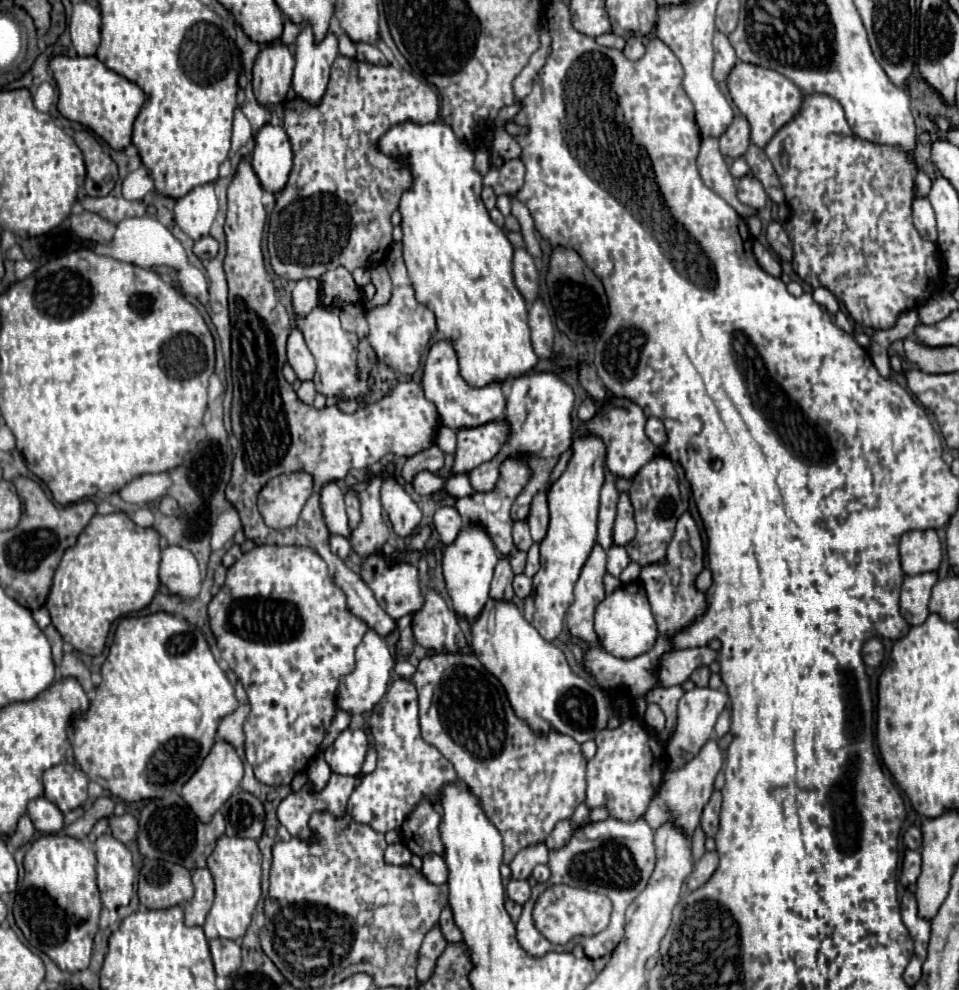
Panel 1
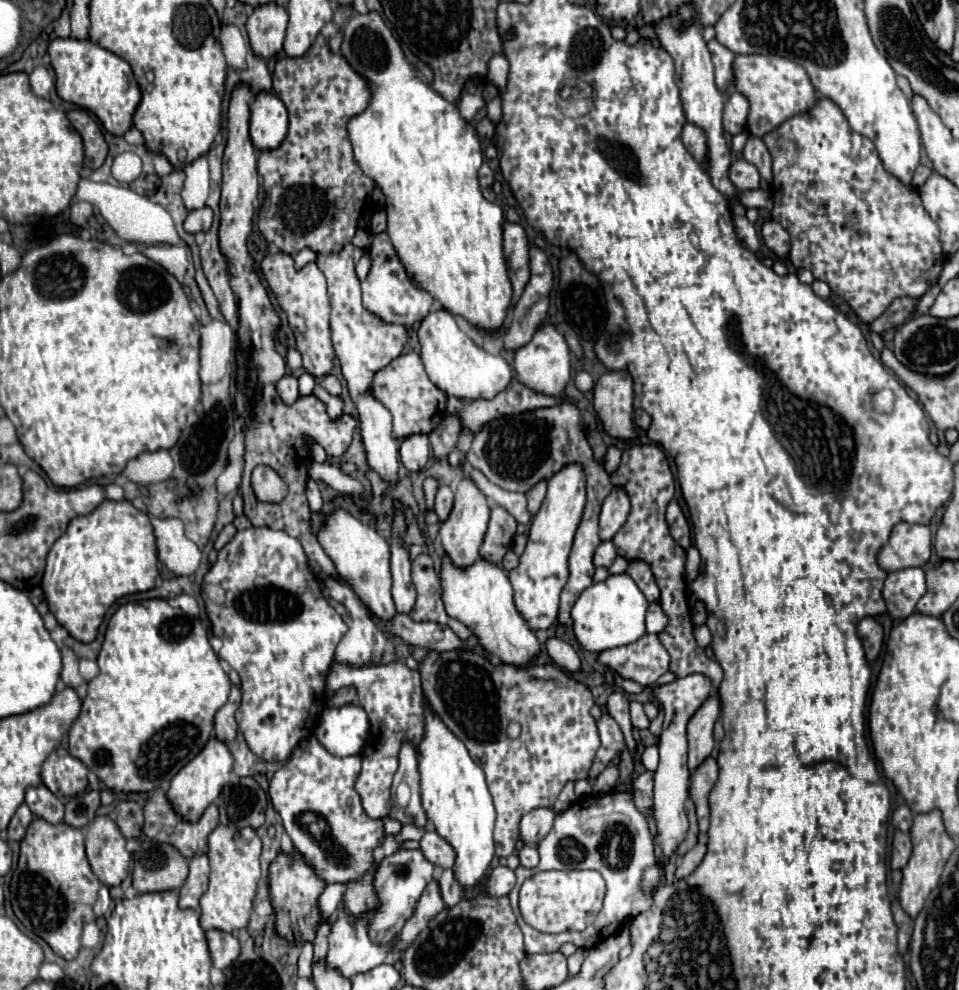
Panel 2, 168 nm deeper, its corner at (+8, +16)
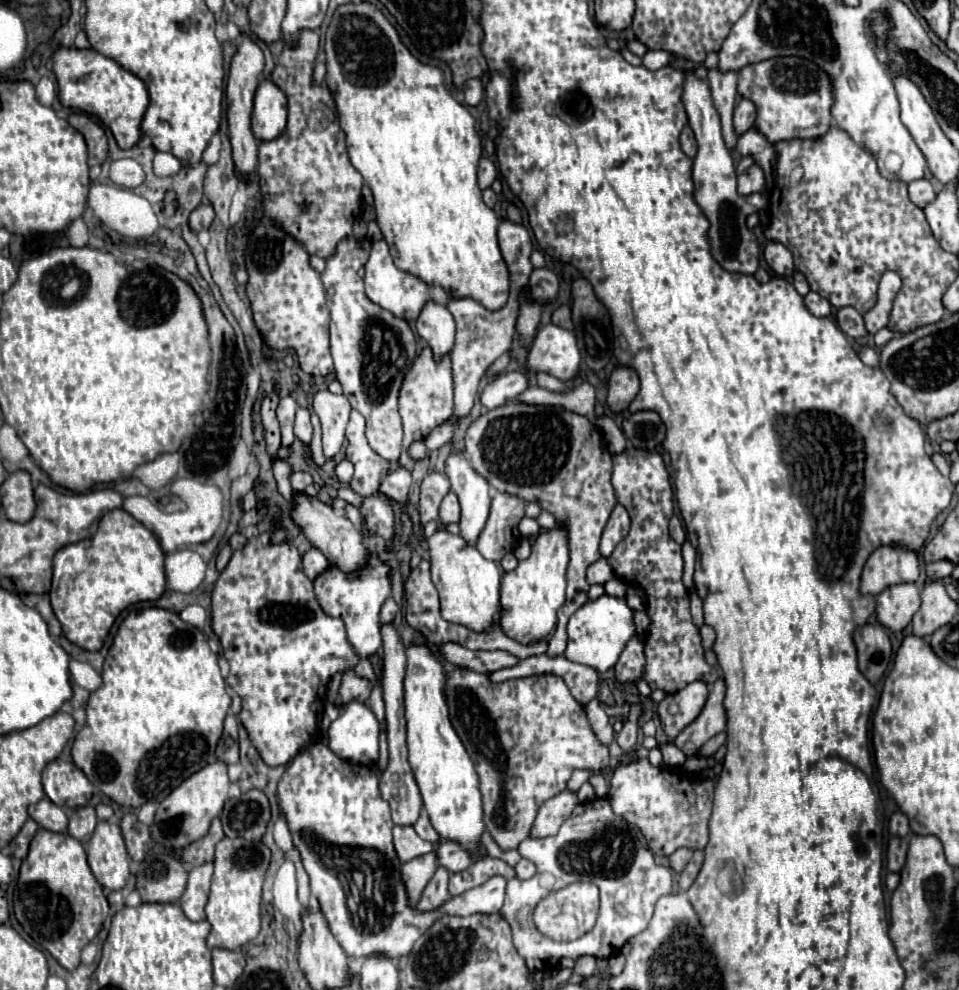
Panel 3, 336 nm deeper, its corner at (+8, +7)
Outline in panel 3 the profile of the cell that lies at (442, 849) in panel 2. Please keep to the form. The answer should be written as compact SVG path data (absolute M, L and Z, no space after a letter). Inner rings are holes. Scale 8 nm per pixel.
M442 841L438 847L438 863L446 867L450 873L456 873L456 871L464 871L472 863L472 857L460 843Z

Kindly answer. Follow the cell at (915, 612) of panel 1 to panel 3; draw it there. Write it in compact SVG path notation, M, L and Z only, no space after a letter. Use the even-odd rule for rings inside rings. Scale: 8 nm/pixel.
M914 583L888 587L876 597L876 619L892 631L902 631L920 609L920 595Z

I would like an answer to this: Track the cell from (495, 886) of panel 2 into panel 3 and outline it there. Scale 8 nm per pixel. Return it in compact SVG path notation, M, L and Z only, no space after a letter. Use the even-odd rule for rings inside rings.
M312 743L290 761L278 783L278 803L286 815L294 845L302 855L304 869L310 877L312 895L318 899L336 941L354 959L368 957L374 953L382 953L392 959L408 955L412 951L412 945L424 933L424 929L434 925L440 917L498 913L504 903L506 891L504 877L490 877L484 885L468 889L462 895L450 897L444 905L440 905L434 911L418 911L416 907L412 907L408 901L406 885L400 875L400 859L392 845L394 823L390 819L390 805L380 795L378 779L380 775L376 769L344 761L336 757L324 743Z

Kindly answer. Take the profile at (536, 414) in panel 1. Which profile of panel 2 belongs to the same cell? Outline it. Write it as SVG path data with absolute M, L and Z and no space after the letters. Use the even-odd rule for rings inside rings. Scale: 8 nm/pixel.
M550 324L542 326L526 346L516 350L512 370L516 372L514 378L528 384L528 388L536 388L536 392L544 392L546 396L562 396L570 380L570 350L564 336Z

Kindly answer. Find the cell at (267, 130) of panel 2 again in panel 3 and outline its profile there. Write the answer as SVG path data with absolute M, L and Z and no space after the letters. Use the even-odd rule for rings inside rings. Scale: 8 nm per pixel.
M262 79L254 95L252 133L258 141L272 141L286 129L286 97L270 79Z

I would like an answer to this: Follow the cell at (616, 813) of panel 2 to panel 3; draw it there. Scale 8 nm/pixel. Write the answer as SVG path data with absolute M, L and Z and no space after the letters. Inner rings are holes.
M594 799L580 803L574 813L562 823L560 831L552 837L526 839L520 843L518 853L536 865L536 875L528 881L510 879L506 887L506 901L500 915L508 921L518 953L524 957L530 971L552 969L562 957L578 959L582 955L610 957L622 949L622 945L644 931L654 915L658 897L672 891L672 875L666 867L656 865L644 835L632 823L616 817L608 799ZM586 881L600 889L600 915L592 931L576 941L552 941L544 937L532 921L536 903L550 891L558 891L570 883Z

